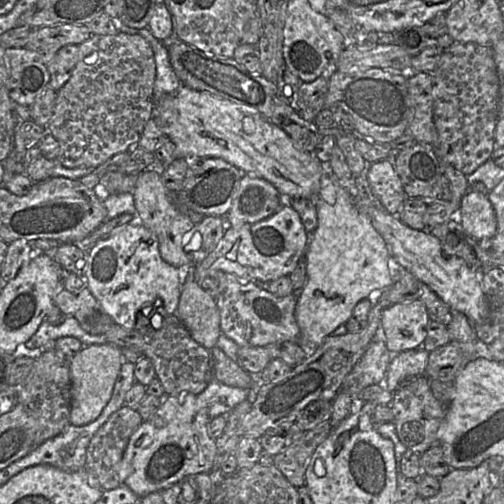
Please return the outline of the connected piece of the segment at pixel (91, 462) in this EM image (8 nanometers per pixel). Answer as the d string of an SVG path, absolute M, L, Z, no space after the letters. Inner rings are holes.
M123 405L97 430L88 445L84 466L90 476L90 484L92 486L106 491L123 484L119 476L119 467L130 437L142 421L141 415L137 410Z

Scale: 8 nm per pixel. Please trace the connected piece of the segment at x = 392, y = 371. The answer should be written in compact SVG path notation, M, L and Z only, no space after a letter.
M423 347L393 354L383 382L385 388L394 392L405 380L424 375L428 357L429 352Z

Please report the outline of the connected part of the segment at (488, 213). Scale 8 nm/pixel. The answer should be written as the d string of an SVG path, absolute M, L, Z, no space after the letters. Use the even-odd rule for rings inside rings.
M469 189L456 217L465 232L476 240L490 240L496 234L496 214L486 194Z

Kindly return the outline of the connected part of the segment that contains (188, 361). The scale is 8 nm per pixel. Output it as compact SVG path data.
M142 309L137 314L134 329L127 330L113 323L105 333L107 342L120 348L138 350L149 358L155 368L156 376L161 381L167 395L181 393L198 395L213 378L213 358L211 351L197 343L177 315L168 315L161 328L155 329L149 320L142 316Z

